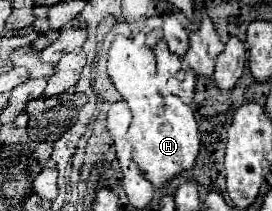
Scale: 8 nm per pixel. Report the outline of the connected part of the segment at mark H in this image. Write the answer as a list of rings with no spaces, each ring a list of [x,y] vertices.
[[[115,35],[107,57],[107,73],[133,113],[129,135],[135,149],[135,161],[153,187],[161,187],[173,175],[189,169],[195,163],[201,141],[193,109],[177,95],[165,95],[155,87],[155,55],[151,47],[137,45],[133,37]]]

